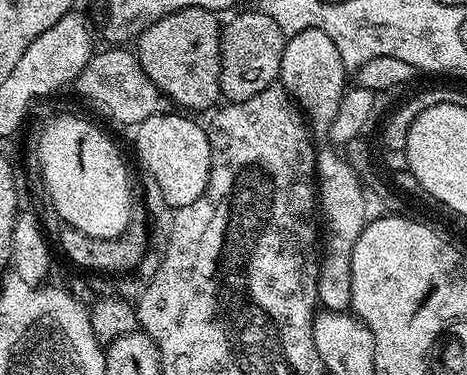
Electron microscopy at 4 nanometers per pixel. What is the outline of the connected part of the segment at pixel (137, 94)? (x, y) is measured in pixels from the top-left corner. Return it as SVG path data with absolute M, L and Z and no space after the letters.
M104 48L101 52L93 53L92 59L82 68L76 77L74 90L84 98L97 102L110 117L124 126L135 128L142 120L155 114L166 114L170 110L170 99L163 90L157 86L142 68L136 59L135 53L128 48Z

